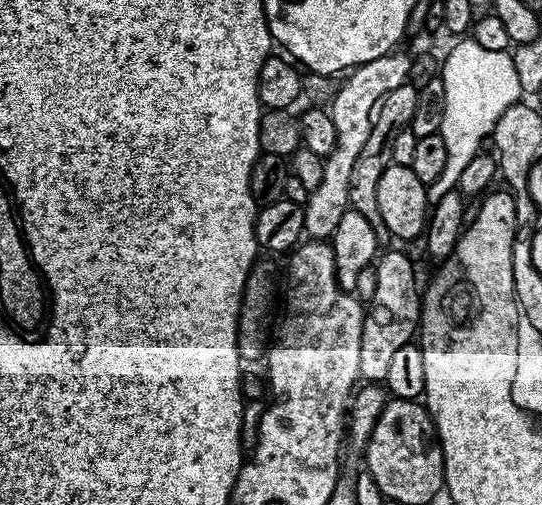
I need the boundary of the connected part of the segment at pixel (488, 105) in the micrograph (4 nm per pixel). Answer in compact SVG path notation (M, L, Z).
M473 42L456 45L447 54L446 61L445 58L441 61L440 83L444 97L440 135L448 150L448 162L444 166L444 174L440 174L440 178L426 189L426 198L430 202L455 191L468 162L481 153L481 140L493 133L499 118L524 96L513 55L509 51L484 50L484 46Z

